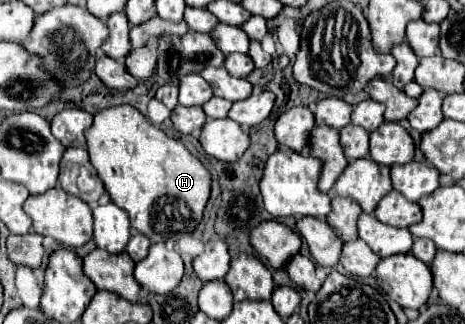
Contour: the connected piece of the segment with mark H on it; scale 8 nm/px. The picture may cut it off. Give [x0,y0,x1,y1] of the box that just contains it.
[85,105,211,243]

